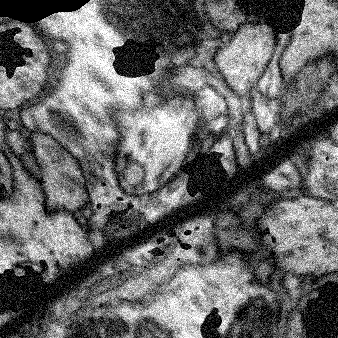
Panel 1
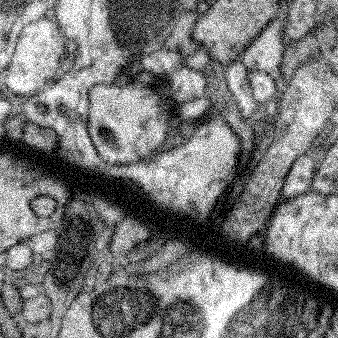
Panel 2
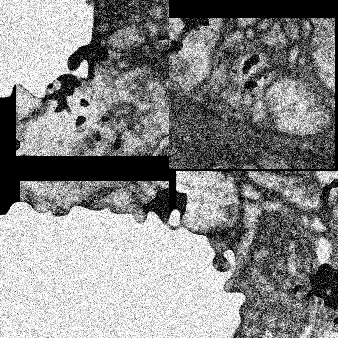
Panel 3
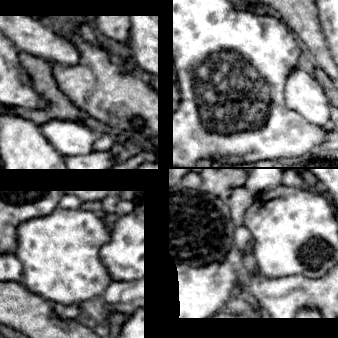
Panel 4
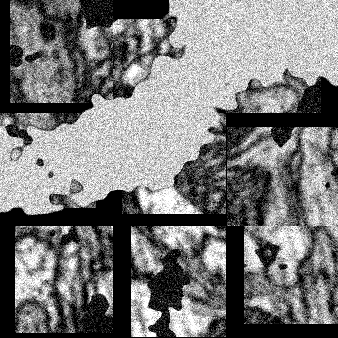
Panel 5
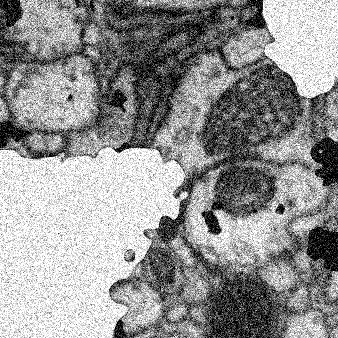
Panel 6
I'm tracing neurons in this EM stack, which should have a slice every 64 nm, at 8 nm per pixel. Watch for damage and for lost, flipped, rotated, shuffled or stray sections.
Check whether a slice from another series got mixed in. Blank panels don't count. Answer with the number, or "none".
3

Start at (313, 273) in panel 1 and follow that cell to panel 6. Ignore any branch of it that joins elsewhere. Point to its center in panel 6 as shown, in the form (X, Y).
(51, 95)

